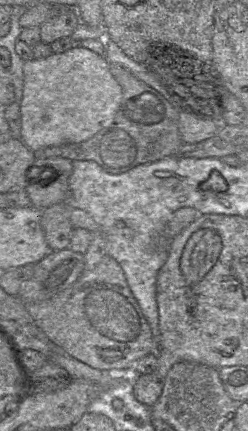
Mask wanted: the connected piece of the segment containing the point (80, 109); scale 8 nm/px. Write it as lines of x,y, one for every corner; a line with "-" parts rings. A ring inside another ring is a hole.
73,47
61,54
53,53
45,59
26,61
23,65
23,77
20,140
33,152
92,138
113,120
122,101
121,86
113,77
106,57
86,48

